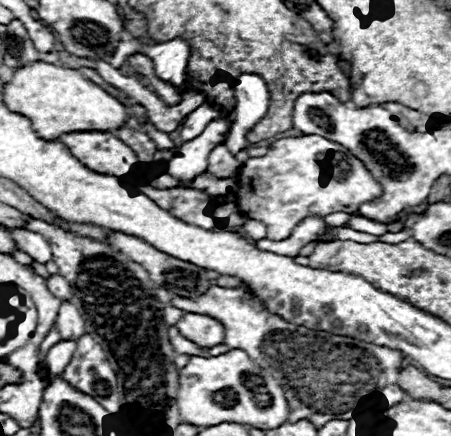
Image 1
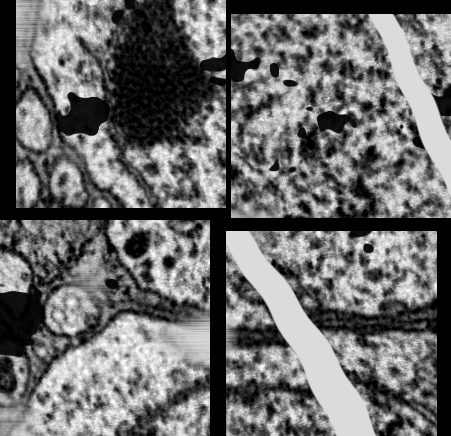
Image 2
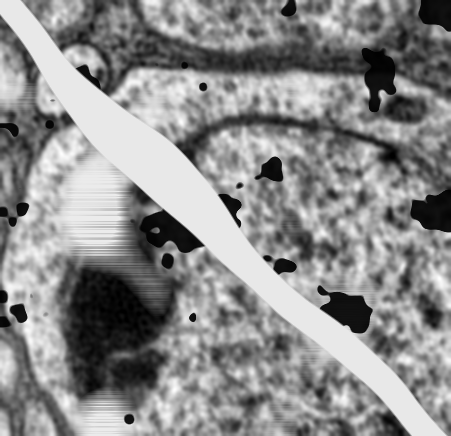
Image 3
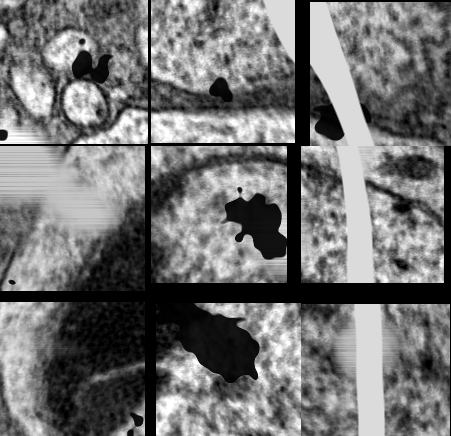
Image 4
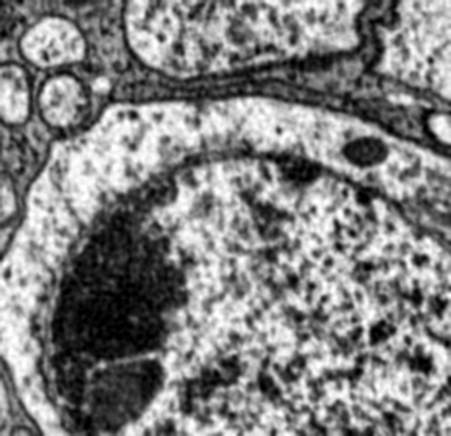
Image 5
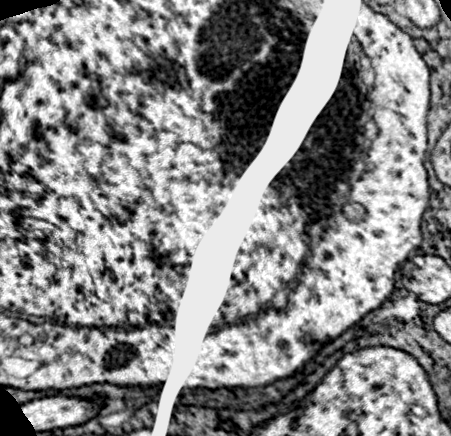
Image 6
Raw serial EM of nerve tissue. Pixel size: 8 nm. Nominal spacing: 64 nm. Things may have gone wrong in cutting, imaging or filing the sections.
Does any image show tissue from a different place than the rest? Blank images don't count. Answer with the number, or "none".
1

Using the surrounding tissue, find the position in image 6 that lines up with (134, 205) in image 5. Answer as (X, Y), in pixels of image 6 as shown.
(319, 217)

